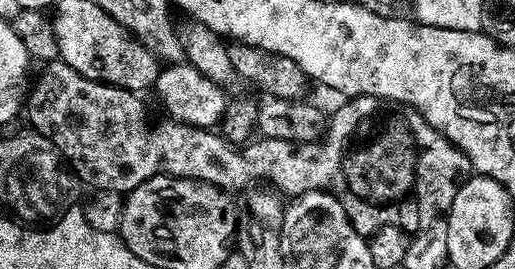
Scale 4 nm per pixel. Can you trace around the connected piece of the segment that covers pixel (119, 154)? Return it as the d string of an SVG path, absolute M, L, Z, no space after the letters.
M56 58L53 61L47 62L35 83L31 84L27 99L26 99L26 117L31 123L29 125L41 137L51 141L57 150L63 155L67 161L69 168L74 174L87 186L90 185L93 190L114 191L115 193L129 194L134 187L140 186L146 179L170 176L178 178L189 178L191 181L200 181L210 183L212 186L218 187L220 190L225 190L233 195L243 194L245 191L253 188L257 183L264 183L271 186L275 192L281 195L287 195L289 198L301 197L303 193L310 191L318 191L321 189L324 193L334 195L338 199L338 203L342 203L342 207L346 211L346 215L350 219L350 223L354 227L356 233L371 235L376 233L382 227L393 225L404 230L405 233L411 235L417 233L419 229L430 227L430 223L441 220L447 214L451 204L454 203L454 197L459 189L467 183L468 178L474 173L472 164L467 155L454 143L450 143L440 134L437 129L430 127L430 123L426 123L426 119L422 119L422 115L418 110L411 109L408 105L403 105L397 101L387 101L381 97L354 97L345 100L345 105L340 105L336 109L336 114L333 117L329 116L326 121L326 132L319 139L310 142L288 142L286 139L274 139L261 136L259 139L253 139L243 147L232 146L225 140L223 134L219 132L194 128L193 125L182 124L171 119L164 119L164 122L158 124L155 129L150 129L148 125L148 111L139 98L137 92L131 89L118 88L116 85L107 85L104 82L90 80L83 76L80 72L74 71L69 64Z

